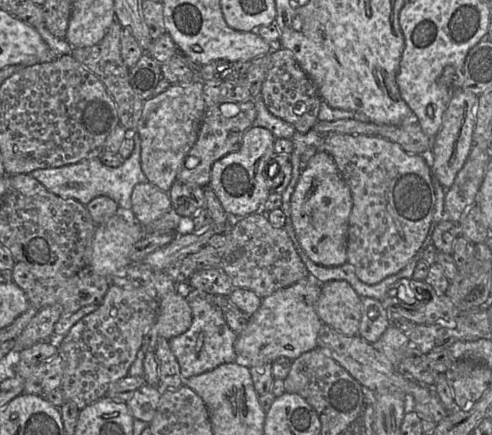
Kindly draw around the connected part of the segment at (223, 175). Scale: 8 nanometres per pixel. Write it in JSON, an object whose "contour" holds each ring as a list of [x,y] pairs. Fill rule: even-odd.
{"contour":[[[252,126],[245,132],[238,151],[227,154],[213,164],[209,186],[226,213],[243,218],[261,211],[271,190],[271,180],[267,179],[265,168],[275,156],[275,140],[268,129]]]}

